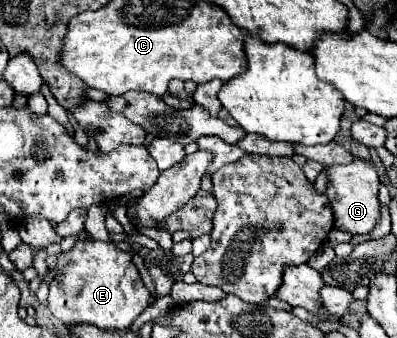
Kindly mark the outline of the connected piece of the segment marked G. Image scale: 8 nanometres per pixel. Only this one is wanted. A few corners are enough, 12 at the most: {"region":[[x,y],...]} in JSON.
{"region":[[329,166],[335,226],[369,234],[381,218],[375,166]]}

